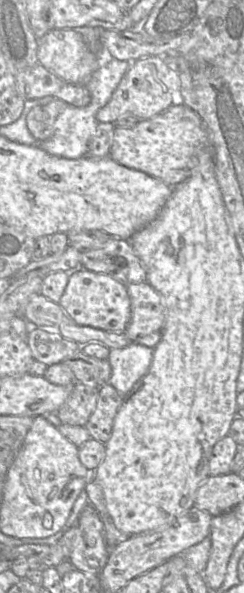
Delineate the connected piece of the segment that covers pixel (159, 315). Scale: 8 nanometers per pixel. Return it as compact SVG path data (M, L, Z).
M147 282L127 284L131 319L124 332L132 343L154 348L162 338L166 308L161 295Z

